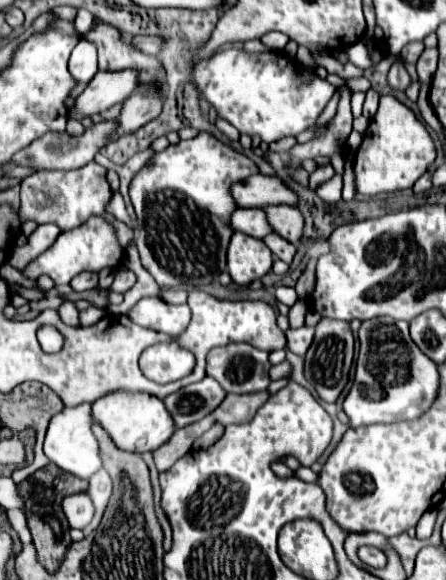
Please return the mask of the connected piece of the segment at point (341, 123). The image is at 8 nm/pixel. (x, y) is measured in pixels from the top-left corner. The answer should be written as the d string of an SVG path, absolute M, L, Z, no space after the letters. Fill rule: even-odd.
M342 85L338 87L340 101L338 101L338 111L334 119L328 121L326 129L314 137L312 141L304 145L294 145L292 149L292 165L288 169L300 167L302 159L312 159L316 155L344 155L344 143L352 131L353 115L351 112L350 95L352 91Z

